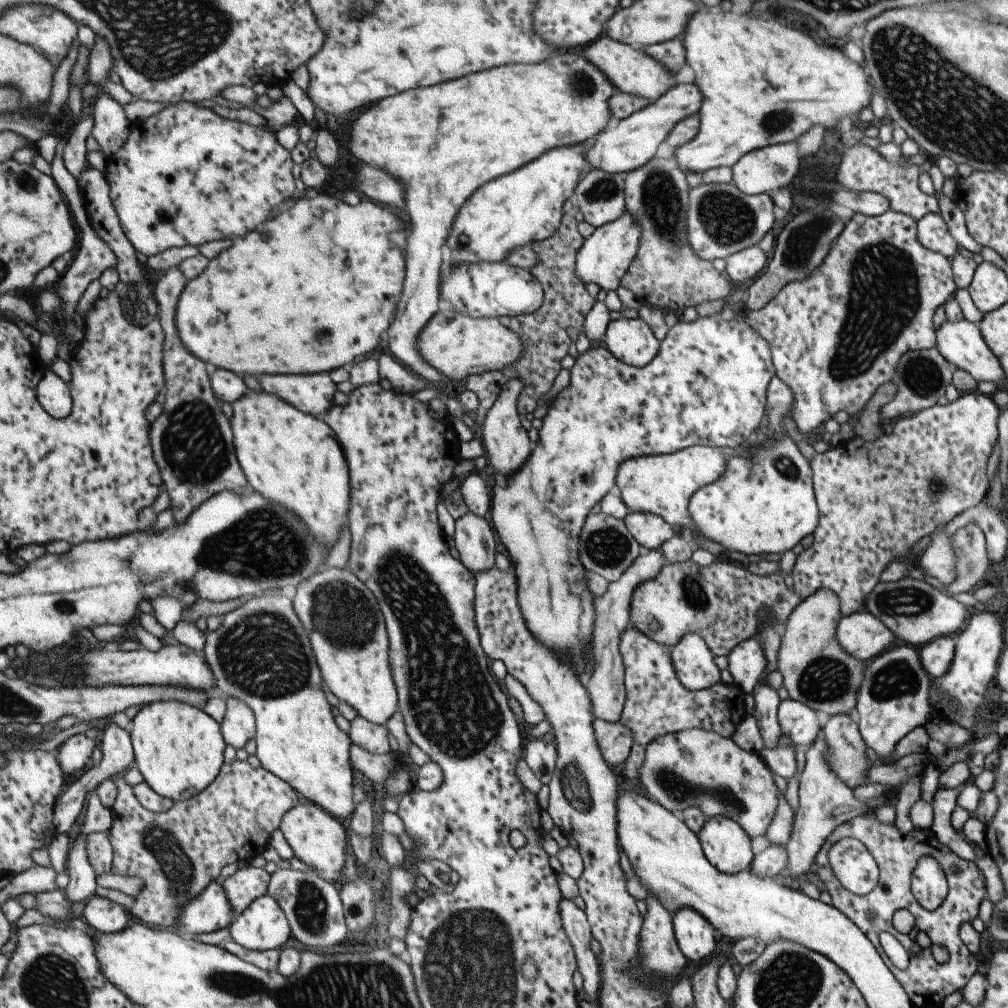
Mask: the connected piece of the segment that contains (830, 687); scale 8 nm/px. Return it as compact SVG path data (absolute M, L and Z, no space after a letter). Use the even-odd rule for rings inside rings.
M827 587L804 598L780 628L776 658L776 670L782 676L788 698L827 716L854 714L855 695L865 668L865 664L847 654L834 637L836 624L842 617L839 605L839 597Z

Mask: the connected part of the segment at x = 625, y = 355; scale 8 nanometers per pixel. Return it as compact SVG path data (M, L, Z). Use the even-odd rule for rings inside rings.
M621 317L606 324L601 344L625 364L642 367L657 354L658 341L644 320Z

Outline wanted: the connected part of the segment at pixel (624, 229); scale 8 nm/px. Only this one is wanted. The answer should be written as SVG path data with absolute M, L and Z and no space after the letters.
M623 211L615 220L595 227L591 236L583 241L575 255L575 276L585 284L593 282L603 290L615 291L637 252L641 235L640 224L636 224L627 211Z

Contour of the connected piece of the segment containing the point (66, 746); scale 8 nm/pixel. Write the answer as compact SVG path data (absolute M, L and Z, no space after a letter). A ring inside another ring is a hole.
M81 732L63 741L55 754L65 774L68 774L71 778L72 774L76 774L77 777L83 774L83 768L91 760L97 743L98 740L93 741Z

